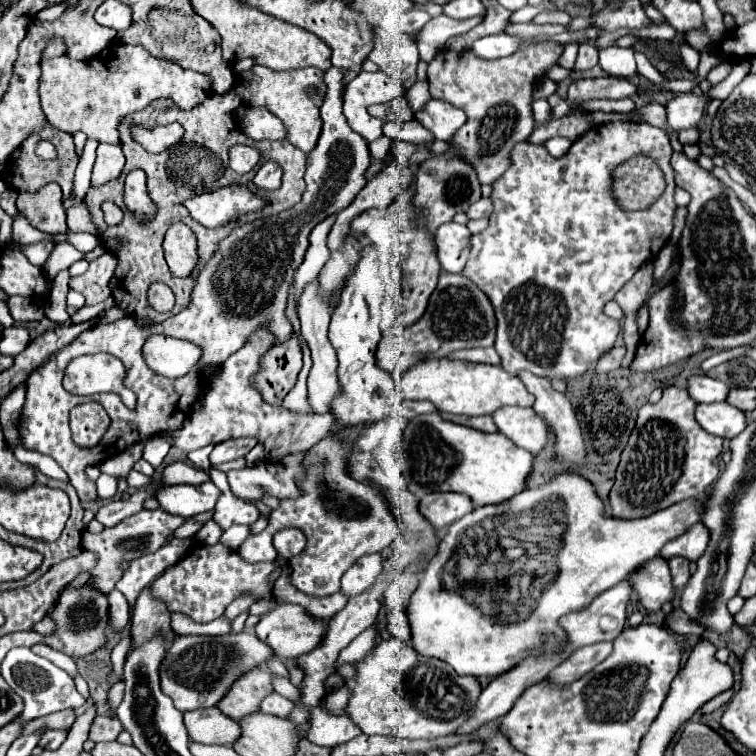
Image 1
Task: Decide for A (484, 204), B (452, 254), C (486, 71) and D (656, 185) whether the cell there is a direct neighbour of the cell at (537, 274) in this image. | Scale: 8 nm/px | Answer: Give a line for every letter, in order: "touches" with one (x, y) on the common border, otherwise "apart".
A: touches (492, 206)
B: touches (469, 253)
C: touches (509, 161)
D: touches (625, 162)

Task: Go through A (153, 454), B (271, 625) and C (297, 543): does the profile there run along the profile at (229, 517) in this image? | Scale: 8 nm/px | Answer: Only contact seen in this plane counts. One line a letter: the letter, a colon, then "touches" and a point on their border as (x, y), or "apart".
A: apart
B: apart
C: apart

